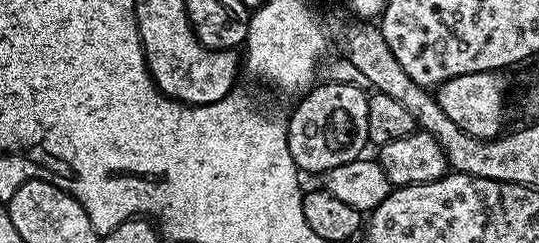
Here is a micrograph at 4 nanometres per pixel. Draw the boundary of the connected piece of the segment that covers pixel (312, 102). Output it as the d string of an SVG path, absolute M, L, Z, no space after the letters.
M328 80L327 85L316 84L298 98L299 106L286 118L289 155L304 174L328 173L341 163L349 163L364 156L369 142L369 96L367 89L359 89L350 81Z

